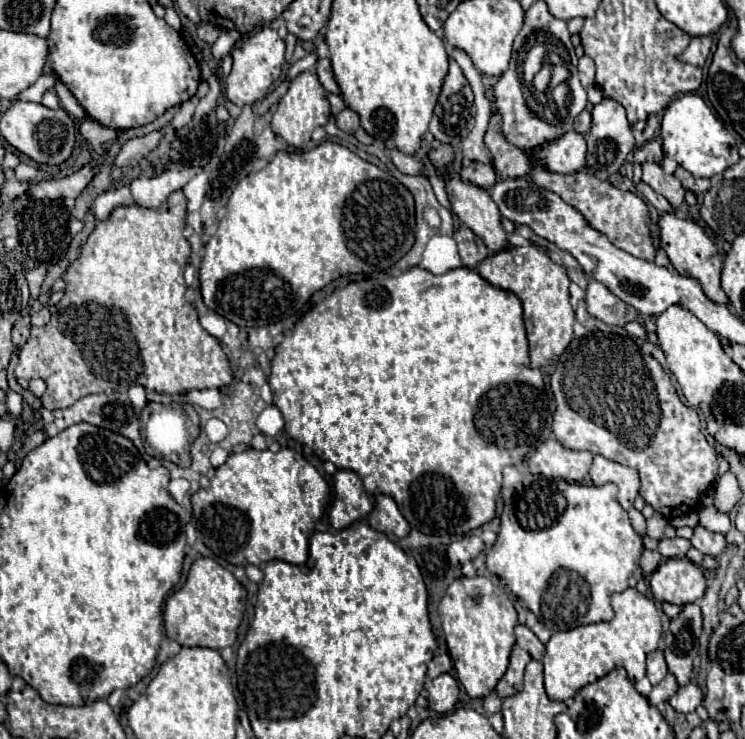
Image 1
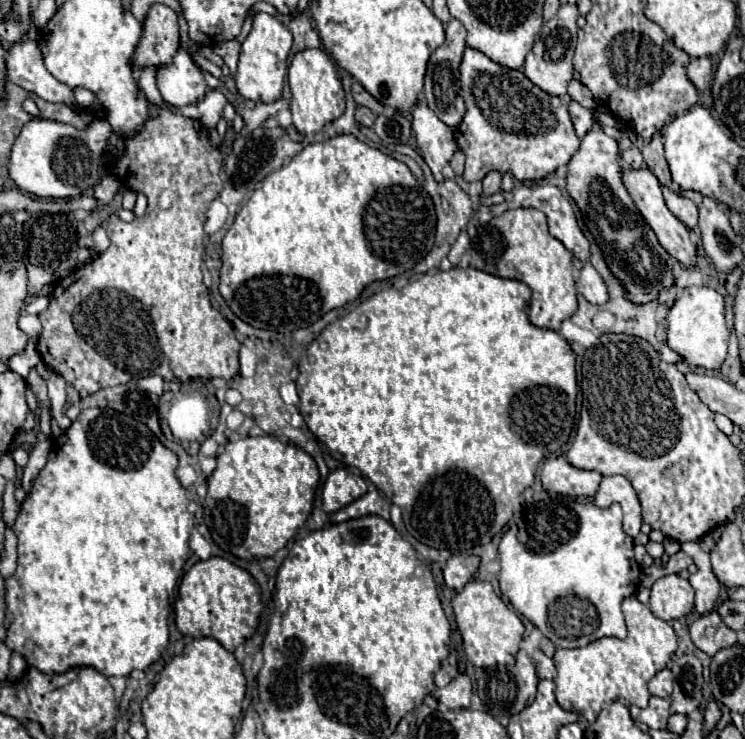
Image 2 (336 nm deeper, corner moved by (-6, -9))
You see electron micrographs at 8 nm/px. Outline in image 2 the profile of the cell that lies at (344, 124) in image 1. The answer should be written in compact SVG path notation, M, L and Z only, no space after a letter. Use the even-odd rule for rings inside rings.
M358 106L358 110L356 110L356 120L358 120L358 124L370 128L370 126L374 124L374 120L376 120L376 114L374 114L370 108L366 108L366 106Z

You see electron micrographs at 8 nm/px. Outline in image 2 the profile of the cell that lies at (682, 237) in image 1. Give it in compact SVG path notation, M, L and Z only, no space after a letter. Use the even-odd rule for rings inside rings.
M622 168L622 182L626 186L626 190L630 192L634 204L638 206L640 214L644 216L644 220L650 224L650 228L656 232L660 244L666 248L666 252L676 258L678 262L682 262L684 266L692 266L694 258L696 258L696 246L690 242L690 232L688 228L666 208L664 204L664 196L660 190L660 182L654 176L654 172L650 172L648 168Z

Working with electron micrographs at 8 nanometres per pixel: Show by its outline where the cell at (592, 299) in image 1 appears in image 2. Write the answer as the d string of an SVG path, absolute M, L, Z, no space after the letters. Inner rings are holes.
M586 262L582 266L576 286L578 286L578 292L592 304L604 304L608 300L608 290L606 290L600 274L592 268L590 262Z

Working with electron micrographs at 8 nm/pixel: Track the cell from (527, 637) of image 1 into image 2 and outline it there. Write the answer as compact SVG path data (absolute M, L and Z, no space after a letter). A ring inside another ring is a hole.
M536 650L534 654L532 654L532 660L534 660L534 664L536 664L536 674L538 674L538 678L554 678L556 676L556 666L554 666L554 662L552 662L552 658L548 658L542 650Z

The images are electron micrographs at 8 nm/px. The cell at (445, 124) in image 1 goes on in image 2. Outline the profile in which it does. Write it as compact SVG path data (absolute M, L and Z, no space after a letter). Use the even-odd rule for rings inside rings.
M452 18L450 22L446 22L446 40L430 56L426 76L424 76L424 98L426 98L428 106L452 130L458 128L458 124L462 122L462 116L464 116L464 100L462 100L460 72L458 72L464 48L466 48L466 30L464 30L464 26L460 22L456 22L456 18Z

